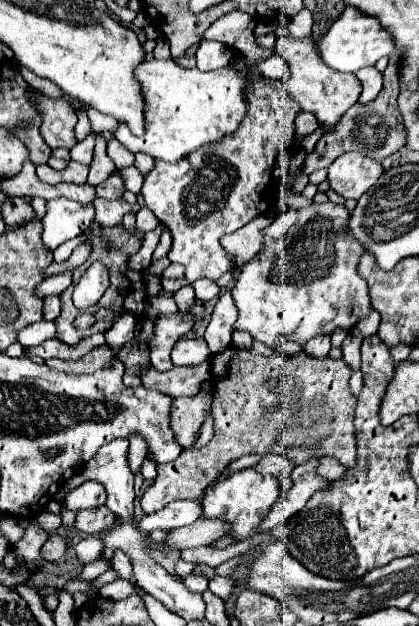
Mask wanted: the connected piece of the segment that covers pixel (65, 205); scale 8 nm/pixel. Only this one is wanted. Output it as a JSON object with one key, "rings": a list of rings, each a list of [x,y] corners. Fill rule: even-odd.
{"rings":[[[67,198],[47,200],[47,212],[43,216],[43,246],[53,252],[63,242],[83,234],[95,218],[93,204],[79,204]]]}

